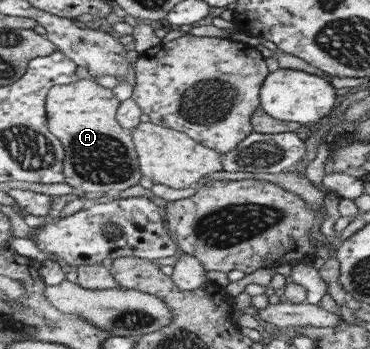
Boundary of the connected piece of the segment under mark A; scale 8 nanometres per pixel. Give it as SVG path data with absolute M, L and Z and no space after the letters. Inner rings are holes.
M93 79L68 85L55 84L46 93L47 129L63 144L65 183L89 195L118 193L137 185L142 177L132 135L116 118L120 101Z

